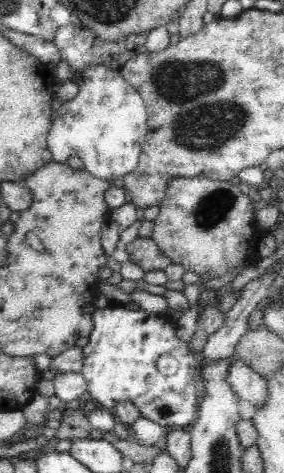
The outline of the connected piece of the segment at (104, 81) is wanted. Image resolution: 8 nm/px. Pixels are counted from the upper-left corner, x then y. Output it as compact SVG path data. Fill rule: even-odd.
M60 61L54 71L59 82L73 80L79 87L75 98L65 104L56 104L52 127L48 132L48 149L56 163L67 163L69 158L77 157L84 162L84 168L93 176L112 183L121 181L122 177L137 166L142 146L146 142L147 111L140 94L121 76L120 71L97 65L90 69L71 69L67 62Z

